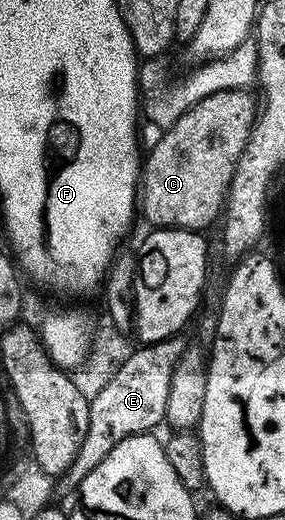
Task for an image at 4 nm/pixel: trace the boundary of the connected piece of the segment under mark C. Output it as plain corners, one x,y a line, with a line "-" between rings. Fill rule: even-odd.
245,88
222,89
196,102
173,126
161,133
154,149
145,153
140,177
140,216
154,228
188,228
206,230
223,215
230,180
242,151
250,141
256,123
253,91

